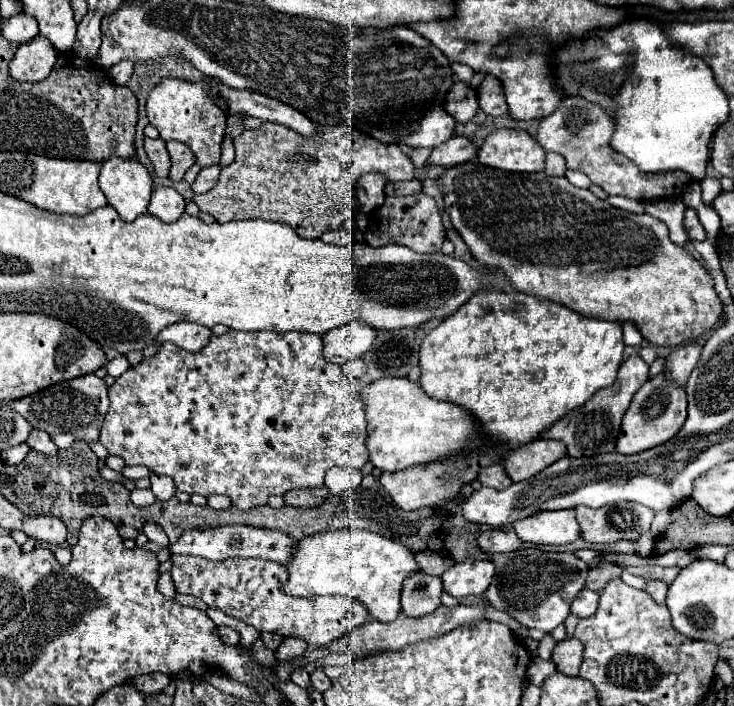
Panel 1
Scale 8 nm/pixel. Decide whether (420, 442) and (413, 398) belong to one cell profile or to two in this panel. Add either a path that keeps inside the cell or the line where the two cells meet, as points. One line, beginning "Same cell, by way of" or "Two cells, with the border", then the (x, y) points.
Same cell, by way of (427, 417)

